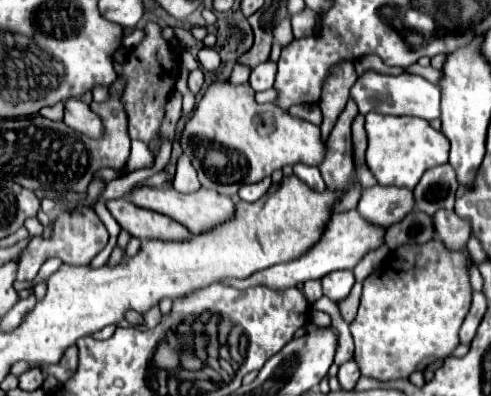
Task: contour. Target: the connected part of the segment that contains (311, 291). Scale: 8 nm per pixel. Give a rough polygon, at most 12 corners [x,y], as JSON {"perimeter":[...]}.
{"perimeter":[[320,280],[304,284],[304,296],[312,304],[322,296]]}

